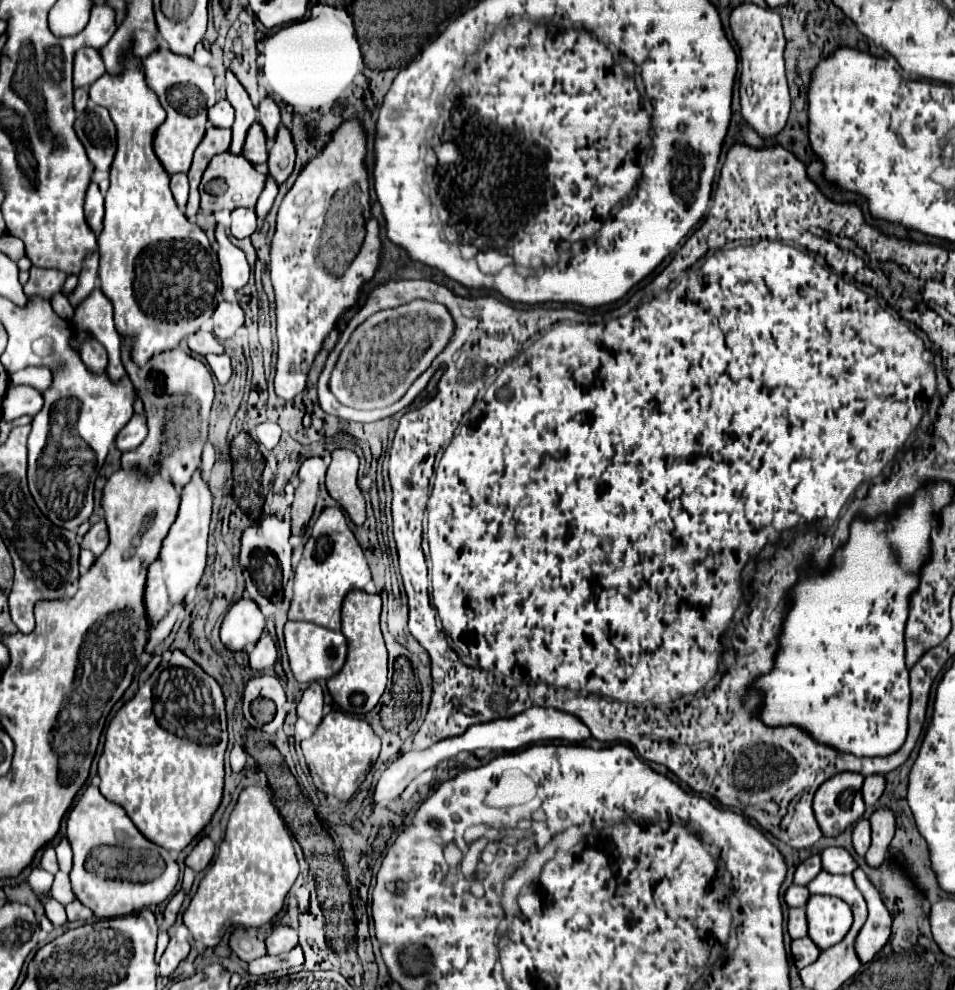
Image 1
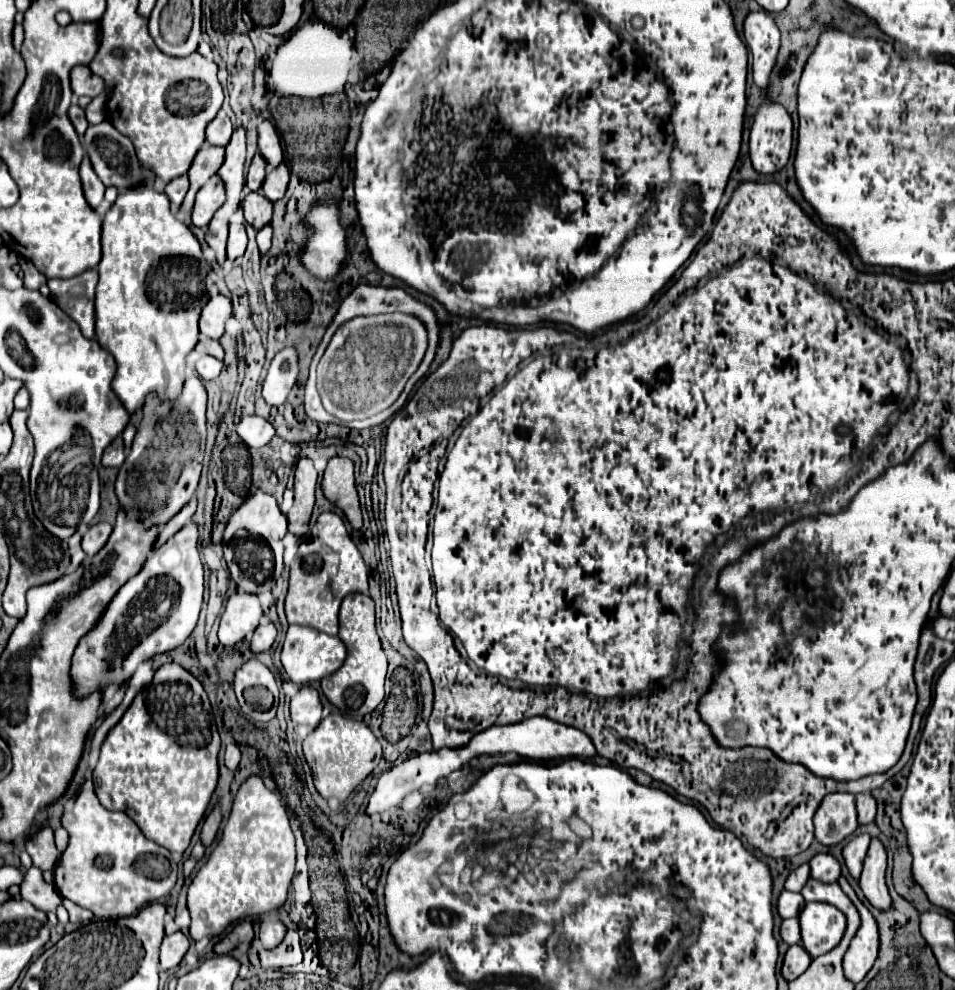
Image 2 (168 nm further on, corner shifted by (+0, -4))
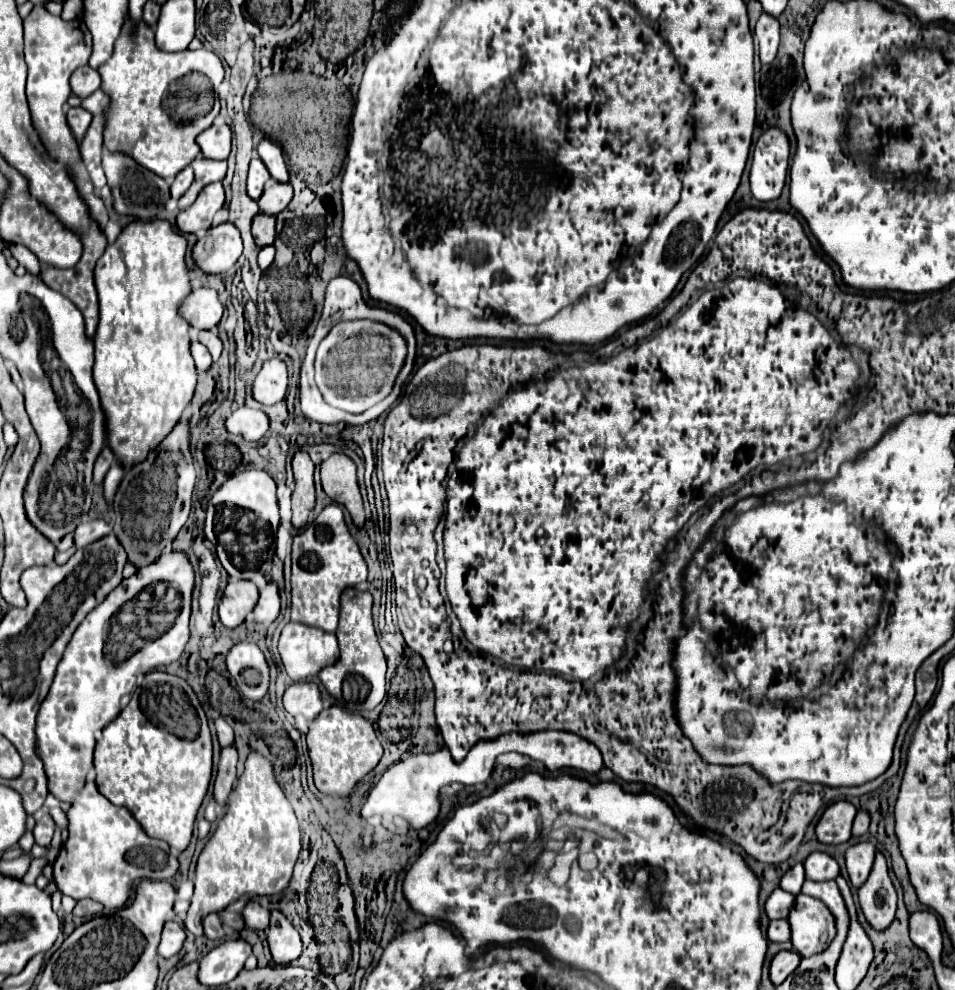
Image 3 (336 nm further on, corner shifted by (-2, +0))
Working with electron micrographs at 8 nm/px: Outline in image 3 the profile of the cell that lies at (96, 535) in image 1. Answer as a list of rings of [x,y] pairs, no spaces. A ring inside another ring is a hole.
[[[92,520],[92,522],[84,522],[76,528],[74,532],[74,546],[76,548],[84,548],[90,542],[96,542],[98,538],[110,534],[112,528],[104,522],[104,520]]]

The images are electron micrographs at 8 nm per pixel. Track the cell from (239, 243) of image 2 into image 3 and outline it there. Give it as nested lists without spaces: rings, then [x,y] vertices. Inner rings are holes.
[[[232,222],[212,226],[192,248],[194,264],[206,274],[228,272],[242,254],[242,238]]]

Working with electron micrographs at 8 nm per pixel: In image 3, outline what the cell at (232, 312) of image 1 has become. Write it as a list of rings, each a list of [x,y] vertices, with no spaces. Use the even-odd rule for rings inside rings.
[[[196,288],[184,298],[184,304],[180,304],[180,316],[198,330],[216,328],[222,312],[222,302],[218,300],[216,290],[210,288]]]

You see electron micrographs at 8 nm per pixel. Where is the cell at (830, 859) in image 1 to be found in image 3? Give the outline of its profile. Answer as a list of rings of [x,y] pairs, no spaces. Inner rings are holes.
[[[812,852],[804,860],[808,880],[834,880],[838,876],[838,864],[824,852]]]

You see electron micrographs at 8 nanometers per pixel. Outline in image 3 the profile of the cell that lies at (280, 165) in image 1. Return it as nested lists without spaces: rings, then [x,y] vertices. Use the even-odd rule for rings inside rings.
[[[268,180],[264,194],[258,200],[260,212],[268,216],[278,216],[292,200],[292,186],[290,184],[276,184],[276,180]]]

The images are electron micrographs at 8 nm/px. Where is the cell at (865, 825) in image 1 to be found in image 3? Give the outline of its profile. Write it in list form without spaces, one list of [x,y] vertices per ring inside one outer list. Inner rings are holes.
[[[860,842],[848,848],[846,868],[854,888],[860,888],[868,880],[872,864],[874,864],[874,856],[876,856],[876,848],[870,842]]]

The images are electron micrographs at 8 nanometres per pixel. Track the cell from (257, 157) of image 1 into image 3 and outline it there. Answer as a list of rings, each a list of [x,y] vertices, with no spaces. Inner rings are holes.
[[[254,158],[250,162],[250,172],[248,172],[248,196],[252,200],[258,200],[262,196],[266,180],[268,180],[268,170],[264,168],[264,162],[260,158]]]

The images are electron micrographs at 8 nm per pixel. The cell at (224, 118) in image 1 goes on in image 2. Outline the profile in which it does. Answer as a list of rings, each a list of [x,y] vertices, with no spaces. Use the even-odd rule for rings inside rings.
[[[224,110],[216,114],[216,118],[206,126],[206,140],[216,146],[226,146],[232,136],[232,122]]]

